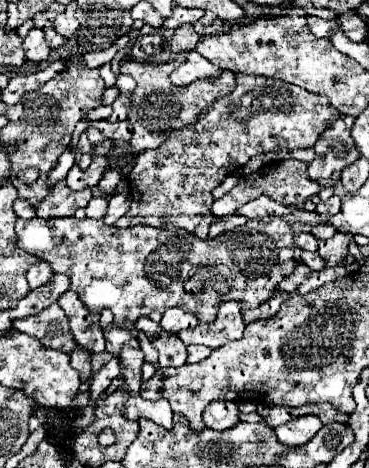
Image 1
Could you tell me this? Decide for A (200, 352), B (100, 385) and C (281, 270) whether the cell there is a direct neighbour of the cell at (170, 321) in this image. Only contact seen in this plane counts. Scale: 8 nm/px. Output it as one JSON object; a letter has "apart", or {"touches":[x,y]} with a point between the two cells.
{"A":"apart","B":"apart","C":{"touches":[186,310]}}

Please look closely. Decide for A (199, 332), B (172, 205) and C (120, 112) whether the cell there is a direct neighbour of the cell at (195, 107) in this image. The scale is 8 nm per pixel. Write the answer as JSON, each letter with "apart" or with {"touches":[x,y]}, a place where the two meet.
{"A":"apart","B":{"touches":[190,123]},"C":{"touches":[129,106]}}

